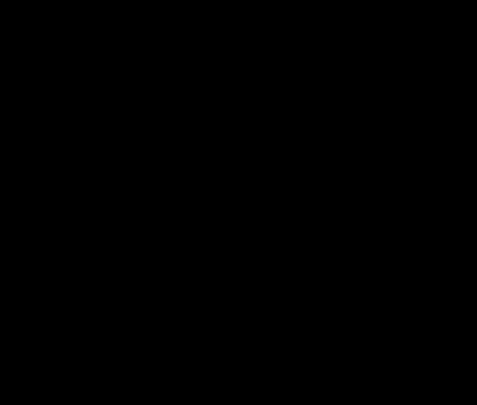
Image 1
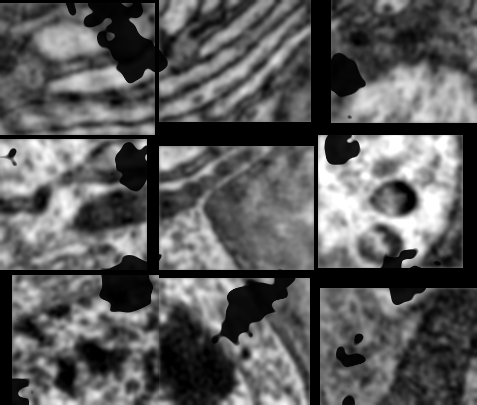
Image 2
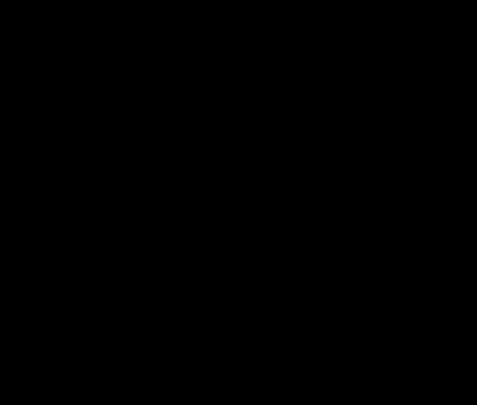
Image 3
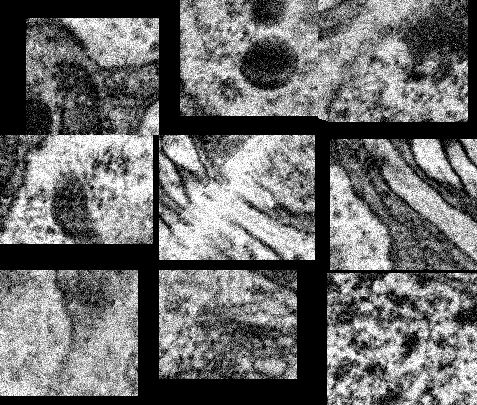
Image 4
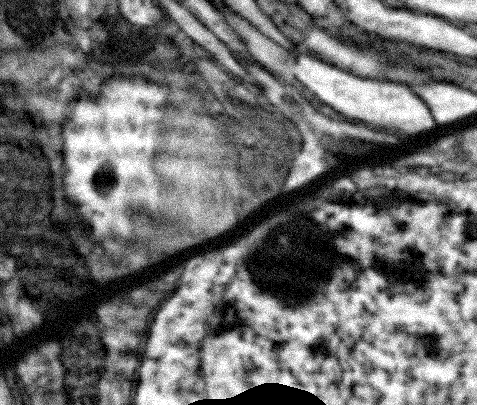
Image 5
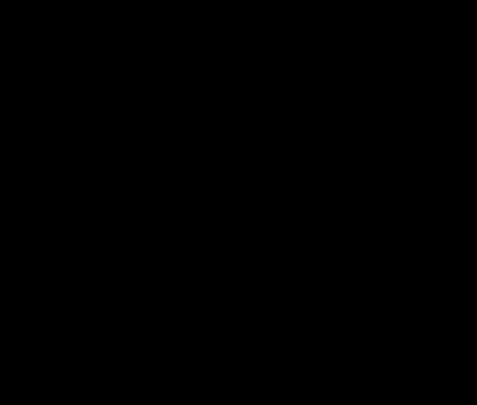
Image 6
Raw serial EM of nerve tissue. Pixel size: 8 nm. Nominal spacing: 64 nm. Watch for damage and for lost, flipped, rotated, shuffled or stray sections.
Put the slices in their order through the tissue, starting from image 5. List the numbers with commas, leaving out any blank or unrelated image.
5, 2, 4

